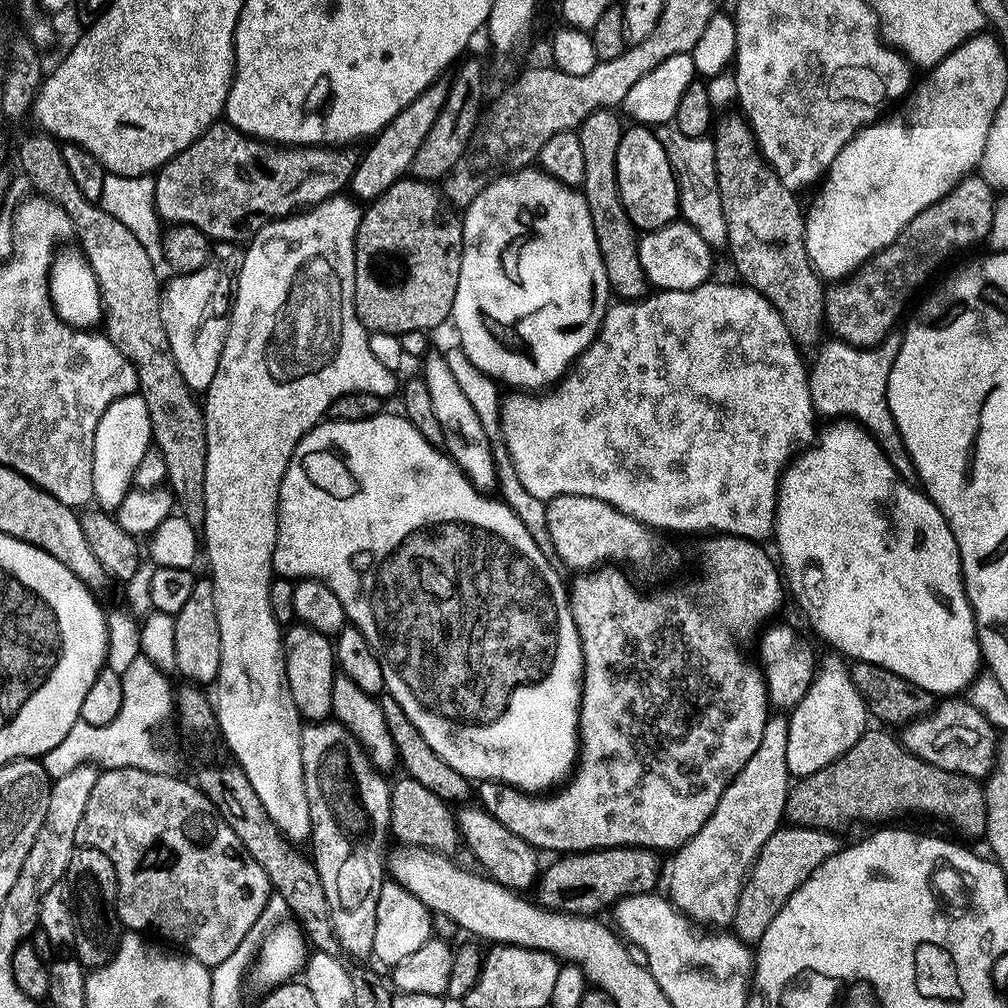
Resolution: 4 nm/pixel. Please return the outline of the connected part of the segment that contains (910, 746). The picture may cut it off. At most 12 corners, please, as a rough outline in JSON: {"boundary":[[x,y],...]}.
{"boundary":[[967,699],[907,725],[905,750],[984,782],[998,730]]}

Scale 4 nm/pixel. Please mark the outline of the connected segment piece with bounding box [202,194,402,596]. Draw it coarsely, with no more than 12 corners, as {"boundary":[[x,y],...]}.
{"boundary":[[341,194],[247,245],[202,404],[214,596],[270,596],[282,482],[397,395]]}

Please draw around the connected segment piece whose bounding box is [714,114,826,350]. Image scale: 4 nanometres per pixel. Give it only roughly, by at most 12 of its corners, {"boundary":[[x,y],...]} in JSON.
{"boundary":[[743,115],[714,128],[727,251],[797,345],[826,332],[805,209]]}

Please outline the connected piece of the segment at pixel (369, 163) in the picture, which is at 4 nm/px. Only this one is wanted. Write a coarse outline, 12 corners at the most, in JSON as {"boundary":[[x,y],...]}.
{"boundary":[[431,84],[367,145],[350,185],[377,200],[411,173],[449,85]]}

